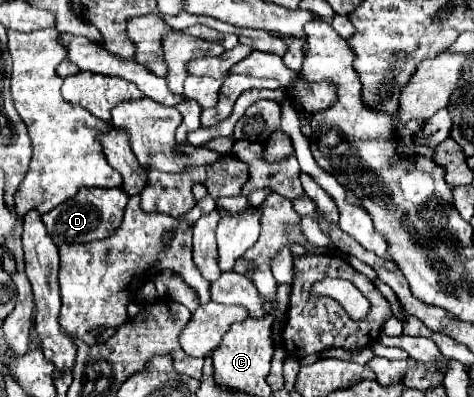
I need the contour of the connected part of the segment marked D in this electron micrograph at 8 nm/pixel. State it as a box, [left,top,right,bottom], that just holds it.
[43,188,129,244]

